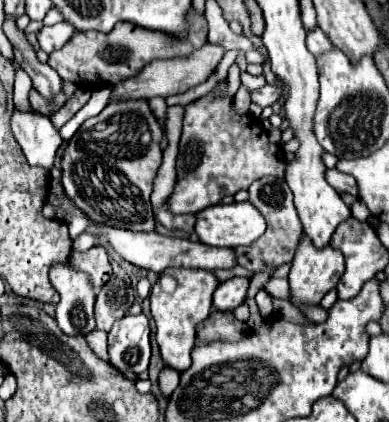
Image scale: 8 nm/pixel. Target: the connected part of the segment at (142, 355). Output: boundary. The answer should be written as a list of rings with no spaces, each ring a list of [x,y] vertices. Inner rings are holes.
[[[126,315],[108,333],[110,363],[118,369],[142,373],[150,361],[150,325],[146,315]]]

